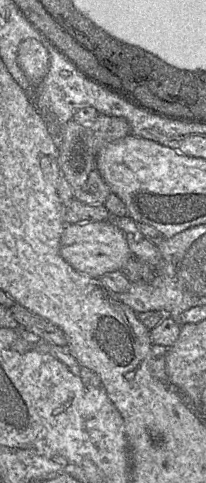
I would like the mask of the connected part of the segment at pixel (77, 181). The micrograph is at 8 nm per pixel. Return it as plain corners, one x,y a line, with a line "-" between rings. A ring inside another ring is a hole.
99,115
93,122
79,124
69,121
63,126
59,148
59,168
61,177
70,184
74,199
91,206
104,205
113,194
97,168
97,156
108,144
132,135
129,123
119,117

